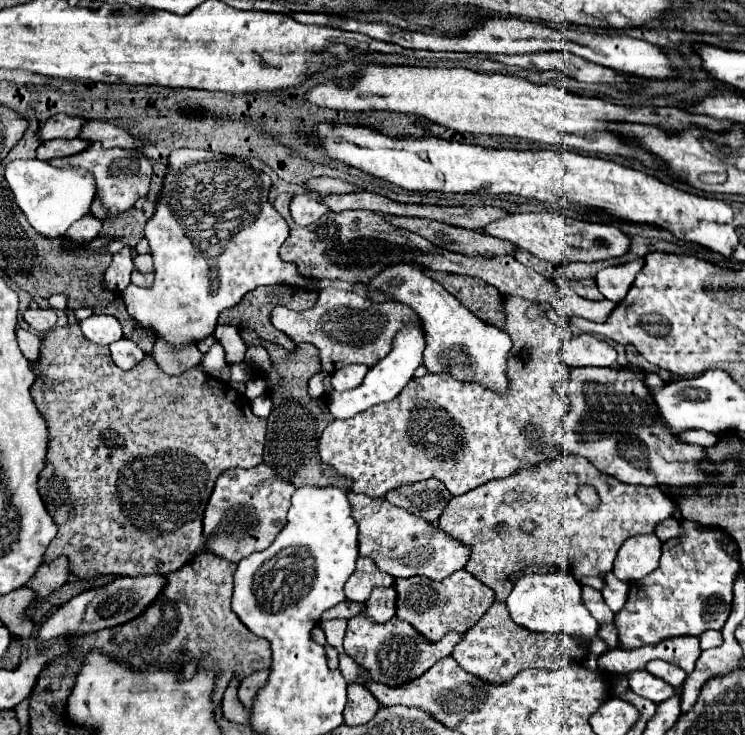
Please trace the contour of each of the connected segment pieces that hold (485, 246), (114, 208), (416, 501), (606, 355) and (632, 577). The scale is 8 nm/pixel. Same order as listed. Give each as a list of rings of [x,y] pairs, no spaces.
[[[384,216],[392,226],[406,228],[410,232],[416,232],[430,240],[432,244],[454,250],[466,256],[502,256],[502,254],[512,254],[516,246],[510,242],[504,242],[500,238],[492,238],[490,234],[478,232],[478,230],[468,230],[468,228],[454,228],[436,220],[422,220],[422,218],[400,218],[400,216]]]
[[[90,144],[84,154],[74,154],[72,158],[58,158],[50,162],[56,168],[66,168],[66,166],[80,166],[88,172],[92,172],[96,180],[96,196],[100,198],[106,218],[100,218],[100,222],[110,222],[130,210],[140,198],[148,194],[150,188],[150,176],[152,176],[152,164],[148,158],[142,156],[138,150],[124,150],[124,148],[102,148],[100,144]]]
[[[430,478],[430,480],[404,484],[396,490],[390,490],[384,496],[384,500],[408,510],[410,514],[424,518],[426,522],[436,522],[450,500],[450,492],[440,480]]]
[[[580,334],[570,340],[562,352],[562,360],[568,368],[576,366],[616,366],[618,352],[604,340],[592,334]]]
[[[654,533],[632,536],[618,550],[613,573],[626,583],[640,580],[658,566],[660,554],[662,542]]]

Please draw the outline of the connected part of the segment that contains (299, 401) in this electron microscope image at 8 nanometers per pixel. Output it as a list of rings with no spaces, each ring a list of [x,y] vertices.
[[[242,330],[240,336],[246,344],[260,344],[268,350],[272,364],[282,374],[282,388],[268,386],[268,392],[274,400],[276,412],[268,418],[268,434],[266,434],[266,448],[264,448],[264,464],[272,468],[280,478],[290,482],[292,486],[340,486],[344,492],[350,492],[352,482],[348,478],[338,476],[330,466],[320,460],[318,454],[318,438],[322,430],[332,422],[328,412],[328,400],[318,398],[312,400],[308,396],[308,380],[312,374],[320,370],[320,352],[312,344],[298,344],[296,350],[288,352],[282,346],[258,338],[254,330]]]

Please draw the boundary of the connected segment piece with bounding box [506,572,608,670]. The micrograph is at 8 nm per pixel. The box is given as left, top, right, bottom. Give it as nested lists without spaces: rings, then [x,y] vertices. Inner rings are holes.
[[[548,572],[548,574],[526,574],[516,580],[508,600],[508,610],[512,620],[534,632],[562,632],[568,638],[588,640],[588,656],[586,666],[596,670],[596,658],[608,650],[608,646],[598,638],[598,624],[584,608],[580,598],[580,584],[568,572]]]

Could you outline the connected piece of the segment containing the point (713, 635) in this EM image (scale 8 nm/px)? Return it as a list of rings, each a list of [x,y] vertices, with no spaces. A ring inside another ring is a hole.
[[[708,630],[700,636],[700,648],[702,650],[708,650],[708,648],[714,648],[720,644],[722,644],[722,632],[718,632],[718,630]]]

